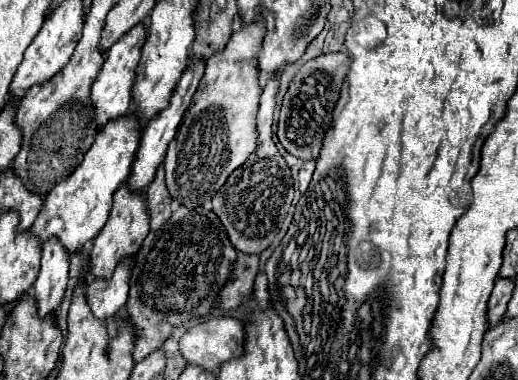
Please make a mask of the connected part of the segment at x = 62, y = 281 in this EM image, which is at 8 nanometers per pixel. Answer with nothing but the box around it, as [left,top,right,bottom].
[32,239,68,317]

